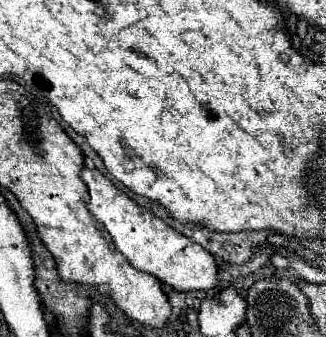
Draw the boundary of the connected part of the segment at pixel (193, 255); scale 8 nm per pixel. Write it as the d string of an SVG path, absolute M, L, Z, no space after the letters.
M81 170L81 180L87 184L91 202L89 212L107 228L111 234L115 248L137 268L143 272L153 274L161 282L169 284L175 290L187 292L187 290L211 290L217 284L217 264L213 254L209 254L203 246L189 240L169 224L165 224L161 218L151 214L149 210L141 208L131 200L127 194L123 194L107 176L103 176L99 170Z

